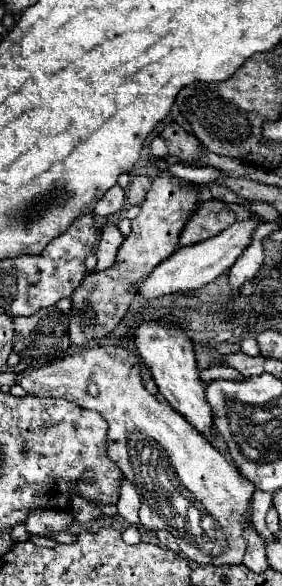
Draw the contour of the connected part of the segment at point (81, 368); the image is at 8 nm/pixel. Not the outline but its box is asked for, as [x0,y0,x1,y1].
[16,346,254,564]

